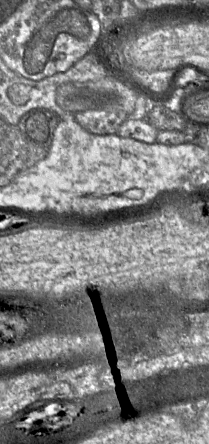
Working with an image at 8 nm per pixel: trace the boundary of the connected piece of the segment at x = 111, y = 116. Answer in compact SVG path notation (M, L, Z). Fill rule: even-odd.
M86 110L74 113L74 118L89 133L107 135L116 134L128 116L124 111Z

